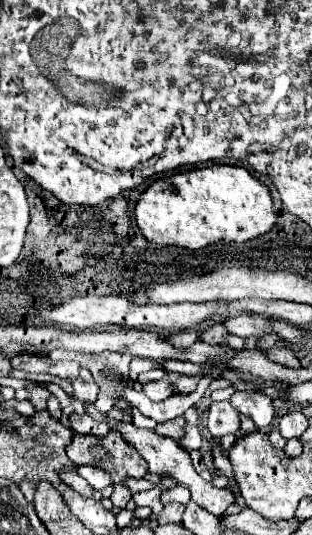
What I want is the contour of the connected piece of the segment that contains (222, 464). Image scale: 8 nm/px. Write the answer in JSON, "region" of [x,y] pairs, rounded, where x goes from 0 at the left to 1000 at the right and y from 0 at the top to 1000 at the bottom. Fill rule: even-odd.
{"region":[[[679,821],[679,836],[686,836],[686,839],[679,839],[679,854],[686,854],[686,873],[692,873],[692,880],[731,892],[731,910],[750,918],[756,933],[769,933],[769,925],[763,925],[763,903],[756,903],[756,895],[750,895],[750,877],[737,873],[731,850],[718,850],[718,839],[712,839],[712,832],[705,832],[699,821]]]}

